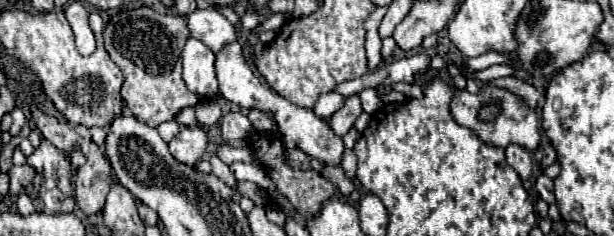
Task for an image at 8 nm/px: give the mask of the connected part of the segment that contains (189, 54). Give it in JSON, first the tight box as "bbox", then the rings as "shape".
{"bbox":[184,39,218,99],"shape":[[[188,39],[184,45],[184,83],[186,87],[204,99],[218,95],[218,79],[214,75],[216,55],[198,39]]]}

